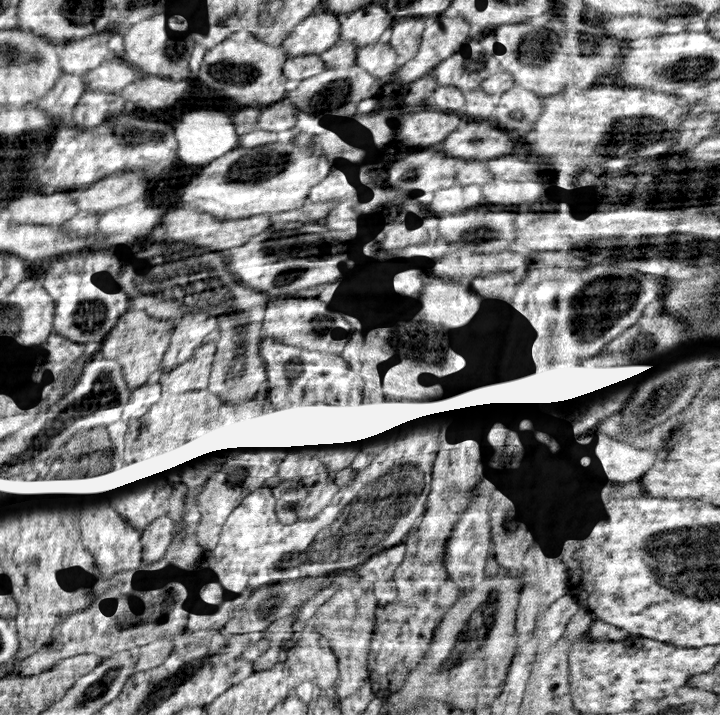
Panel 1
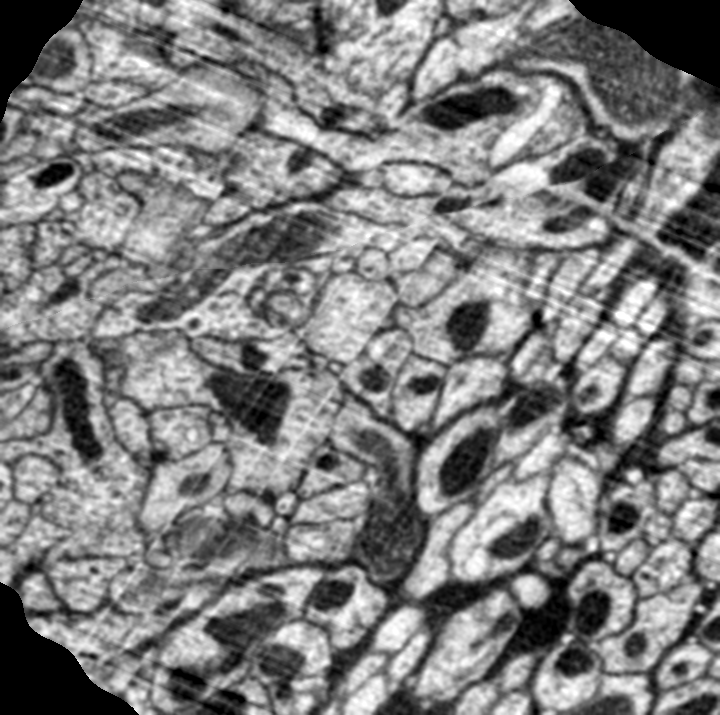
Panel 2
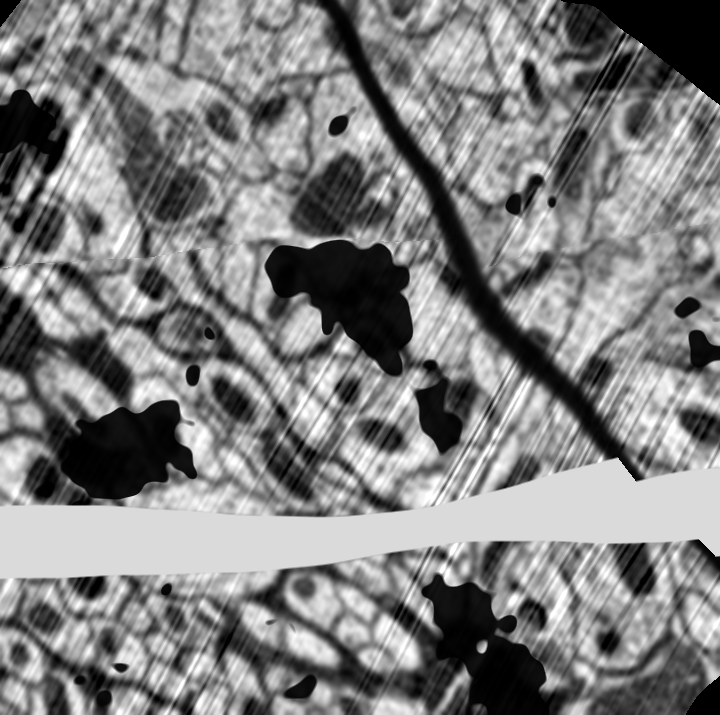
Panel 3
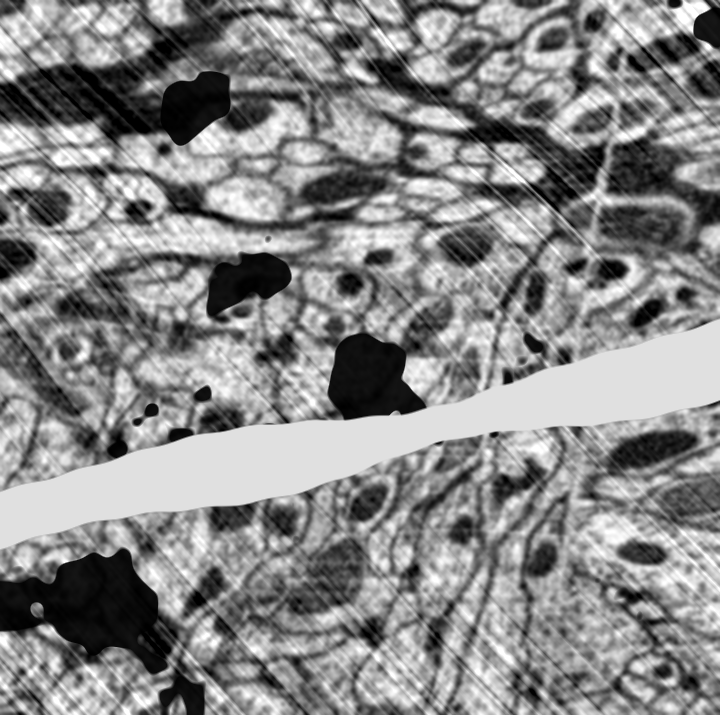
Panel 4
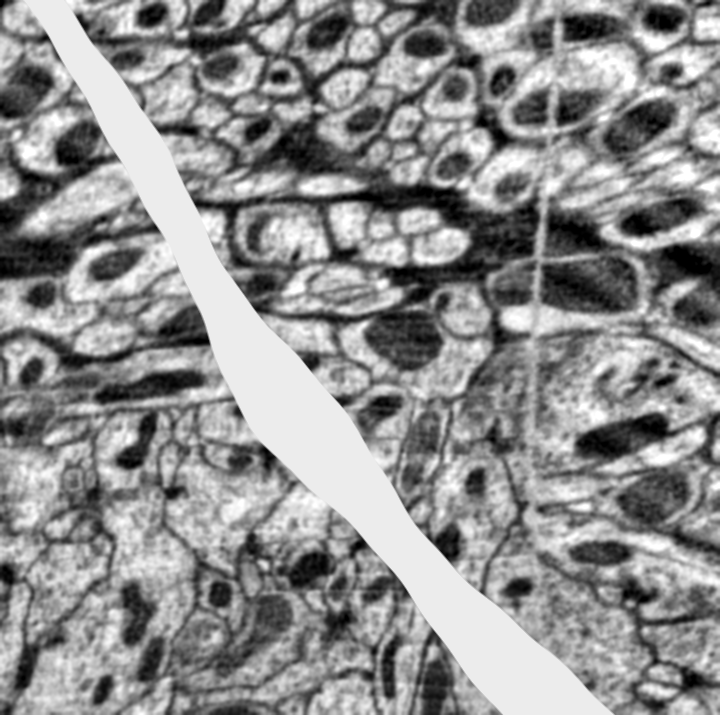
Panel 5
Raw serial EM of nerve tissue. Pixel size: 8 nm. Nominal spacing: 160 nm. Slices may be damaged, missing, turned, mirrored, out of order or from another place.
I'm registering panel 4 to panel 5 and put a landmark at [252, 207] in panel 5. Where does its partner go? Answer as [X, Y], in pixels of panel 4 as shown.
[330, 108]

